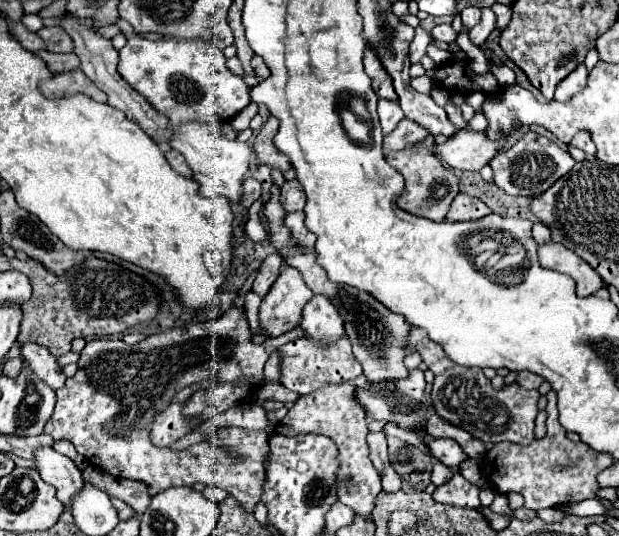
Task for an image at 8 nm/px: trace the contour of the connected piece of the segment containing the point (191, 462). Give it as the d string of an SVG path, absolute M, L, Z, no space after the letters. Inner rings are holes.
M230 307L216 321L174 327L150 335L136 345L92 339L80 353L78 373L56 391L56 409L44 433L56 441L70 441L92 465L98 465L114 477L144 481L152 495L168 487L202 481L226 489L248 513L254 513L264 483L264 457L270 453L266 431L222 427L202 443L184 451L172 451L170 447L154 447L150 441L150 421L154 421L154 415L168 407L174 395L186 385L222 375L234 375L236 381L258 383L268 357L268 351L252 341L246 311L240 307Z

